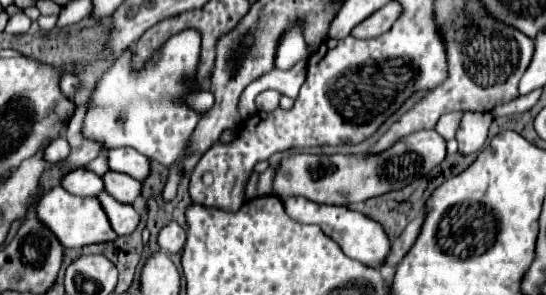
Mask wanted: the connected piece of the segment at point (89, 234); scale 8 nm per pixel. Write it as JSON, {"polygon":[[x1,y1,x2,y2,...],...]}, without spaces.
{"polygon":[[54,186,40,196,36,204,36,216,38,220,42,220,42,224,46,224,46,228,50,228,50,232,54,232,54,236,60,240,64,248,80,248,86,244,116,240,116,232,112,230,100,202,90,196,74,196,66,192,62,186]]}

